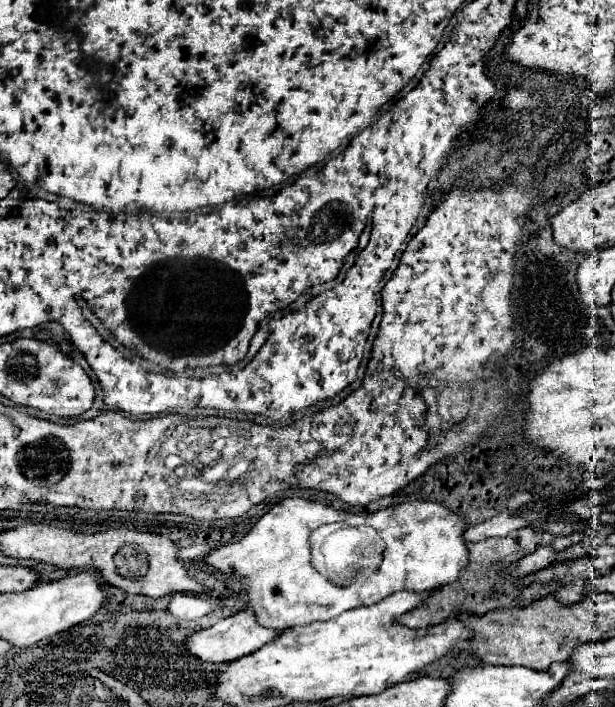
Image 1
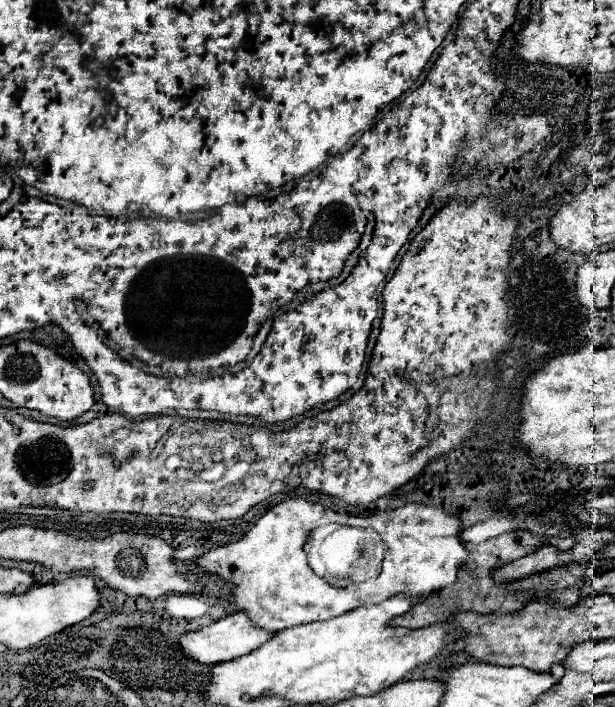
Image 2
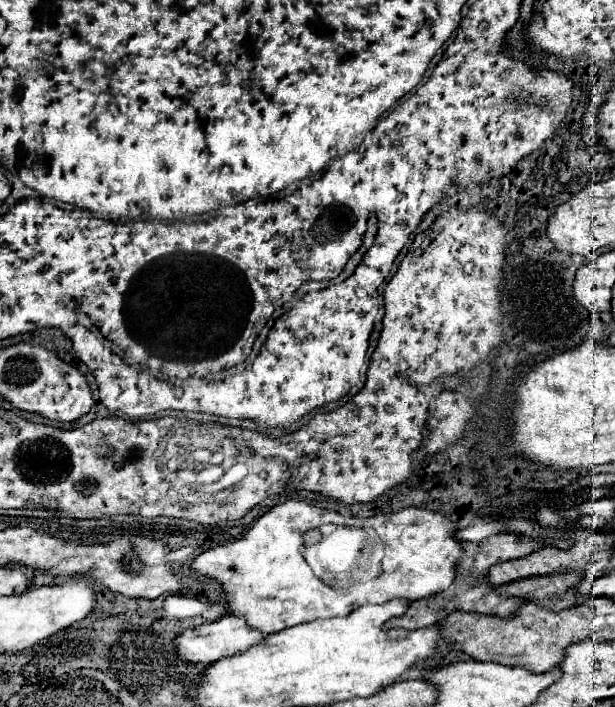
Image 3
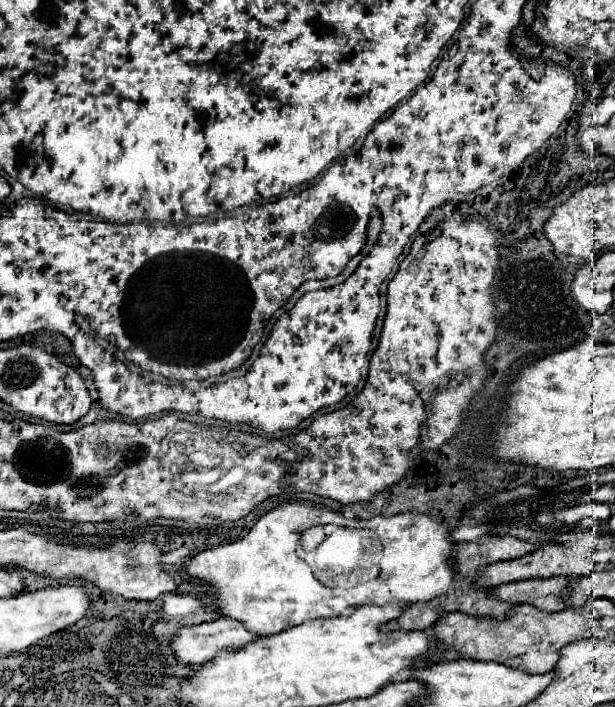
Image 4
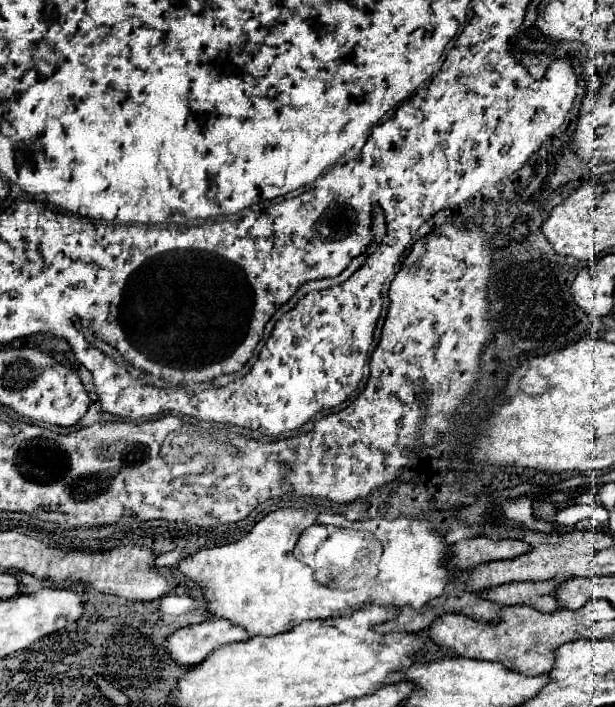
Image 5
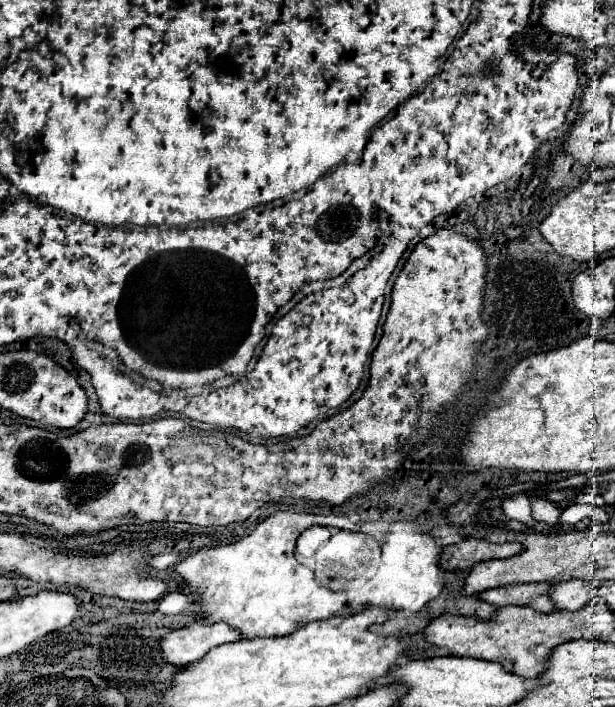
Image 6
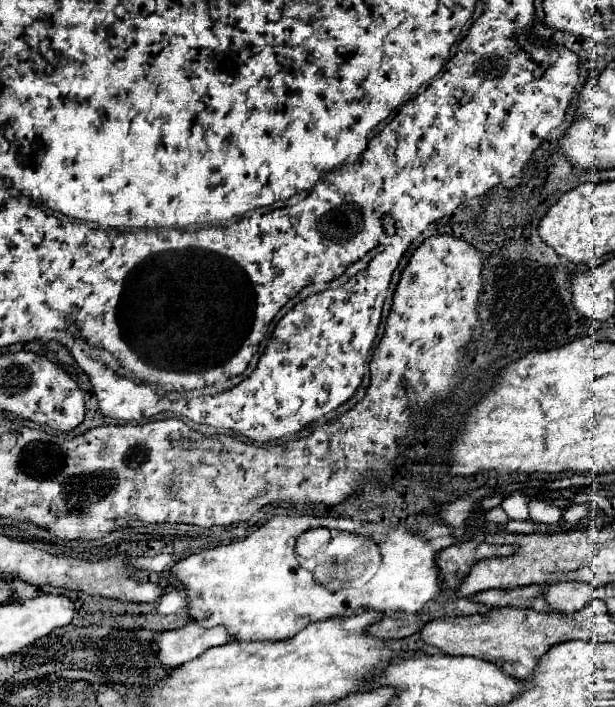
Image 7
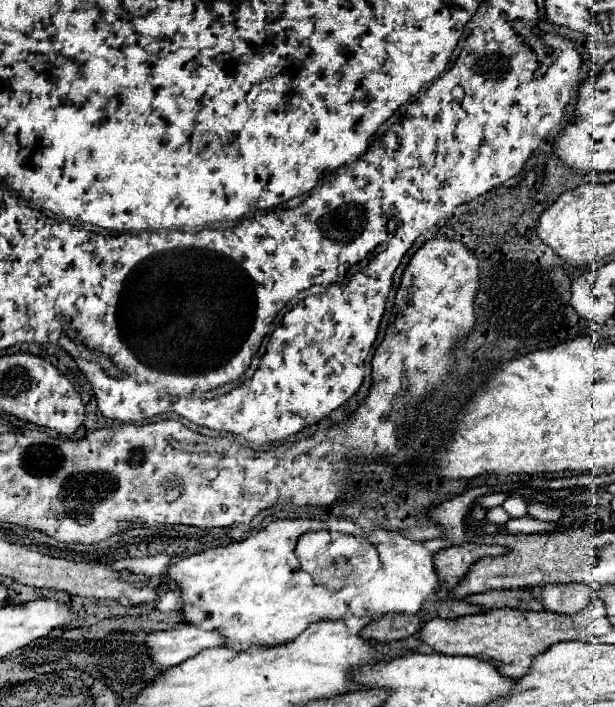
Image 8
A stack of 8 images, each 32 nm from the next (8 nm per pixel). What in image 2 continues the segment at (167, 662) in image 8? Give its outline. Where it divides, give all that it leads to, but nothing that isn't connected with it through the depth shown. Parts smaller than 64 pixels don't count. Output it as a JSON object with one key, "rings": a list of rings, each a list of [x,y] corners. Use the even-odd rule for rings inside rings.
{"rings":[[[242,612],[238,614],[228,614],[224,618],[220,618],[218,622],[204,626],[200,630],[194,632],[186,632],[180,638],[180,648],[186,654],[186,658],[194,660],[194,662],[202,662],[202,664],[218,664],[222,660],[232,660],[238,658],[254,648],[258,648],[260,644],[264,644],[266,640],[270,640],[272,632],[266,632],[262,628],[254,628],[254,624],[250,624],[248,616],[244,616]]]}

